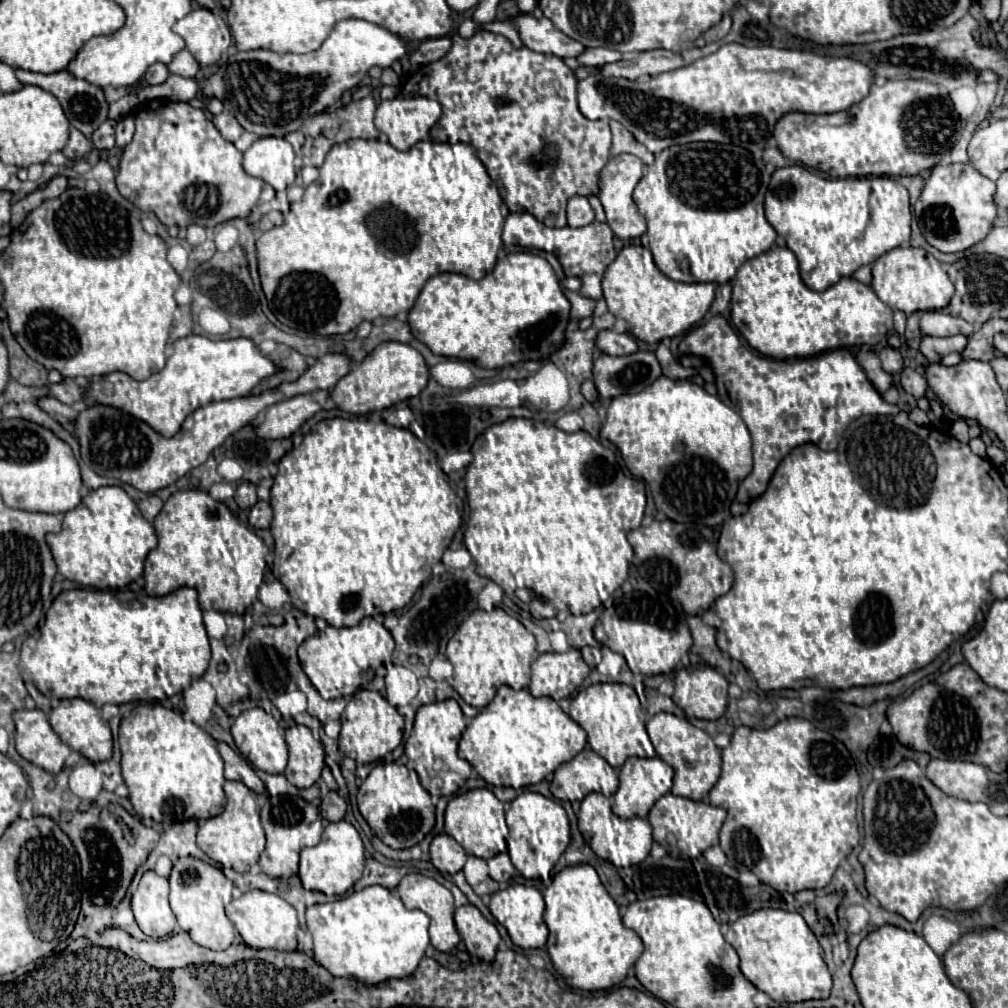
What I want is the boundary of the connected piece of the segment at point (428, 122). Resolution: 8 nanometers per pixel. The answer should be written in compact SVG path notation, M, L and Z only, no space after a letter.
M429 98L383 100L375 112L375 126L397 150L409 150L419 140L429 140L431 126L439 120L441 106Z

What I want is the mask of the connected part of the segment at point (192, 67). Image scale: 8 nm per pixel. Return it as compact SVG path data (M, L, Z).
M181 50L179 54L175 54L173 60L167 64L167 68L169 68L171 74L179 74L179 76L185 76L185 78L191 78L199 72L197 60L191 56L189 50Z

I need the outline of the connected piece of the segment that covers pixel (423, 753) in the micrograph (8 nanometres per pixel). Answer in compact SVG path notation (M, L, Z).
M455 700L433 702L417 710L413 732L405 742L405 756L409 760L407 766L417 772L421 786L435 798L453 796L471 774L471 764L457 756L457 744L463 730L465 716Z

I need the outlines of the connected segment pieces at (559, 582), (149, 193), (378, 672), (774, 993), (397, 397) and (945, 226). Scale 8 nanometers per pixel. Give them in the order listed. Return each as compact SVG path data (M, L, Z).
M509 418L501 424L487 428L483 434L479 434L471 446L471 454L473 454L473 460L471 460L467 474L465 474L465 488L467 488L470 515L463 536L463 543L470 552L475 566L477 566L479 576L487 576L495 584L499 584L515 604L521 604L521 600L515 594L517 590L531 592L531 600L527 602L527 608L533 614L533 618L553 618L559 610L569 610L571 614L587 614L587 612L595 610L597 606L601 606L601 601L605 602L627 580L629 562L633 558L631 544L627 542L627 532L641 526L643 510L647 504L645 484L643 484L643 480L636 480L623 474L623 470L619 468L617 458L611 450L603 448L595 438L591 438L583 430L567 434L563 430L557 430L551 424L545 424L545 422L527 420L527 418Z
M151 100L141 104L135 112L135 134L125 146L119 160L119 174L115 178L117 190L123 198L133 202L143 212L153 212L165 226L217 226L231 218L247 218L251 208L259 202L259 194L265 186L261 178L249 176L241 166L243 154L225 140L215 124L205 116L201 108L171 100Z
M363 618L353 628L327 626L319 634L307 638L299 646L299 660L311 684L317 688L317 692L325 700L331 700L337 696L349 696L357 692L359 688L369 684L373 676L385 679L387 670L391 666L397 666L392 662L394 648L393 636L383 624L379 624L373 618Z
M779 908L755 910L729 924L725 940L735 948L745 978L777 1004L829 998L831 974L821 956L821 946L801 914Z
M383 342L345 378L337 382L337 386L331 390L331 398L337 402L341 410L351 414L385 410L403 400L419 396L419 392L427 386L429 376L429 366L425 364L425 358L419 350L401 342Z
M937 164L923 188L913 212L921 236L933 248L941 252L961 252L987 236L987 230L997 218L997 206L993 202L995 182L983 178L971 164Z

